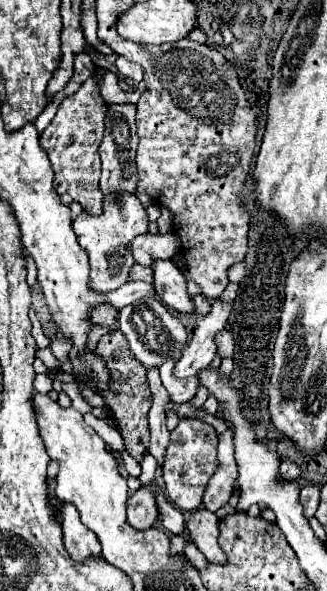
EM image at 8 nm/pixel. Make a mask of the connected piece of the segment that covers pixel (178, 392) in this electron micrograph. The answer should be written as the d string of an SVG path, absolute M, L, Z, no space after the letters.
M168 357L162 365L160 365L160 375L162 375L162 383L170 395L172 401L180 401L180 403L186 403L190 401L196 391L198 391L198 377L190 377L190 379L176 379L174 377L174 367L176 367L176 361L178 359L172 359Z

